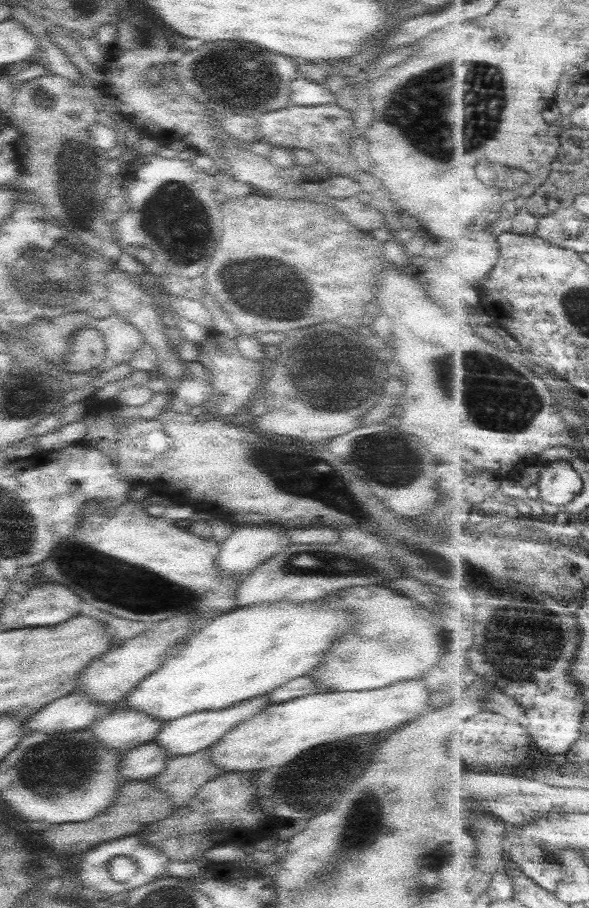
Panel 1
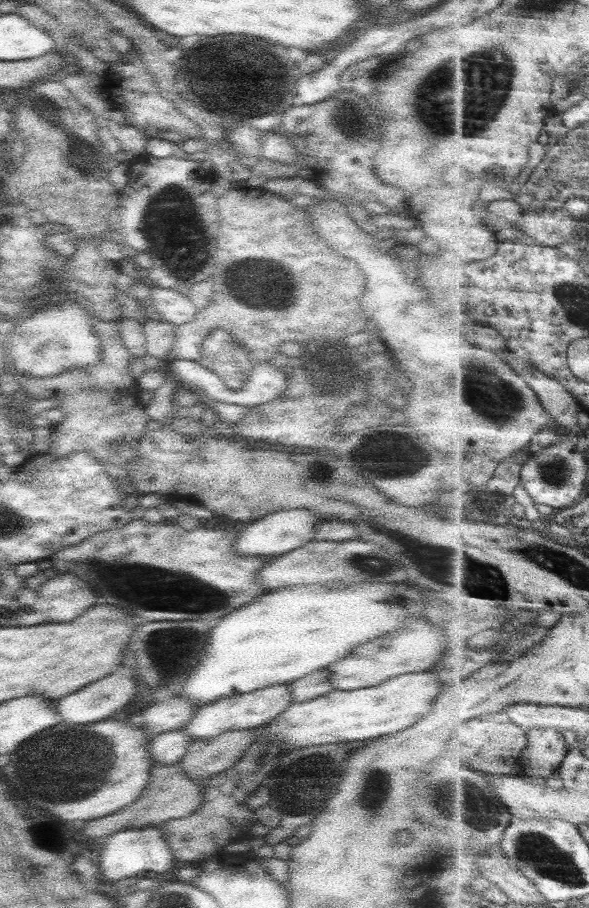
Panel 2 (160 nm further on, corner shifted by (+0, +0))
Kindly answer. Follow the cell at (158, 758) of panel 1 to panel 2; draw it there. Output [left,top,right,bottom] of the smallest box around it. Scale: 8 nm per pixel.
[149,729,191,766]

